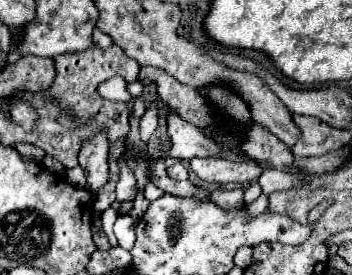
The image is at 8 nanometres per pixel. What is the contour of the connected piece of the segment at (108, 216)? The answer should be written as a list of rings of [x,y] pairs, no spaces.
[[[109,207],[105,211],[103,211],[101,214],[101,218],[102,218],[101,221],[103,226],[102,228],[105,234],[107,235],[110,245],[112,247],[115,247],[118,245],[118,241],[113,232],[113,226],[117,217],[118,217],[117,212],[112,207]]]

